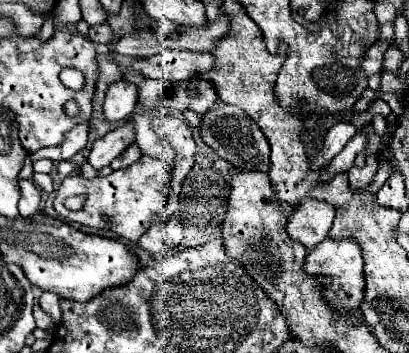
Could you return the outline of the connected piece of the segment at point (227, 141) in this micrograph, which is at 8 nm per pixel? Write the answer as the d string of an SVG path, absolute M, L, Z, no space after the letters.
M218 102L214 108L210 108L204 114L204 120L200 124L200 136L202 140L224 160L232 162L240 170L260 170L268 172L270 170L270 146L266 136L262 134L260 126L252 122L240 108L228 106L224 102Z

